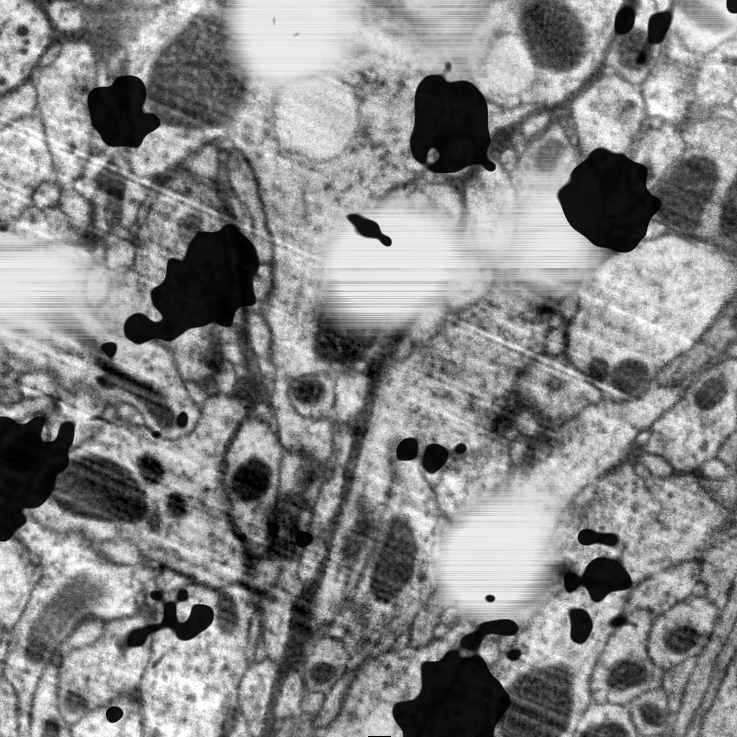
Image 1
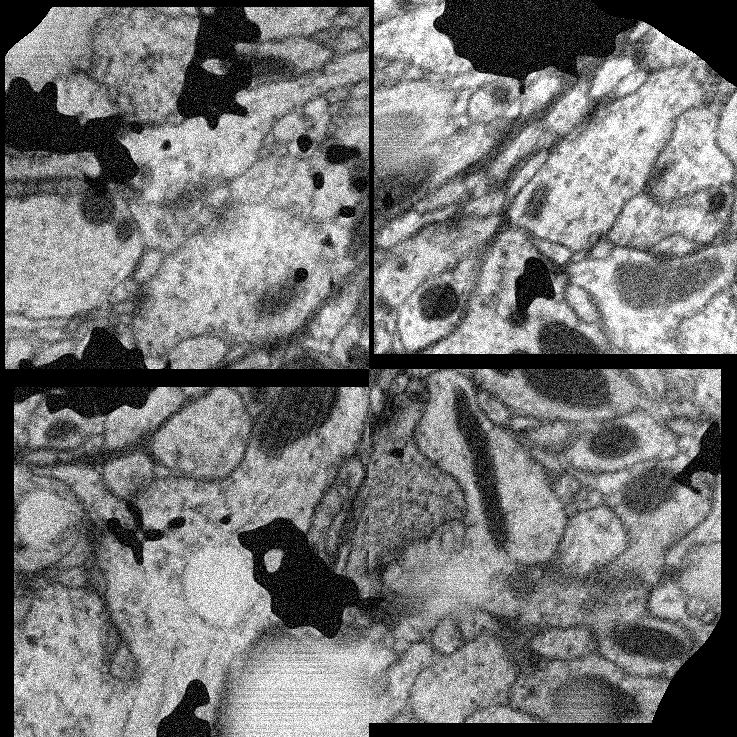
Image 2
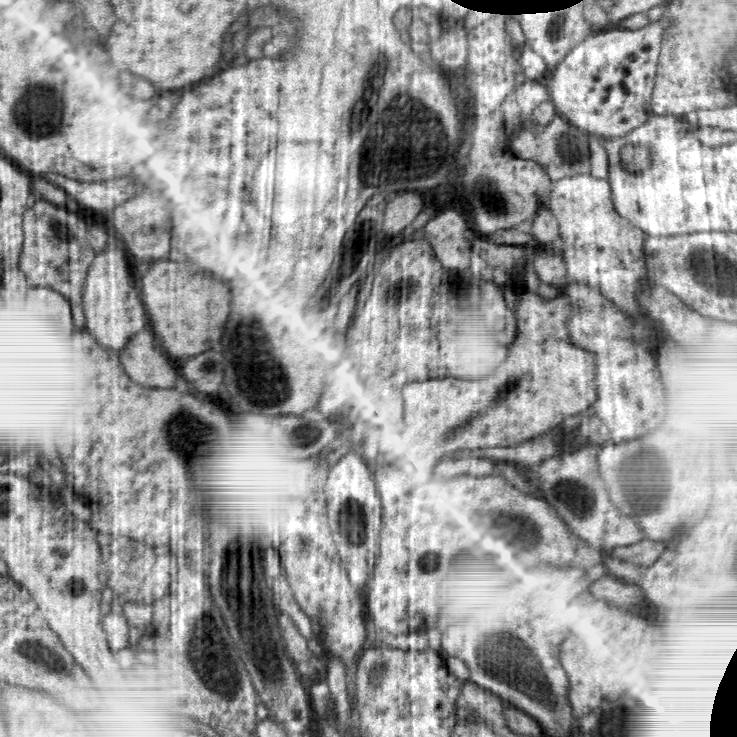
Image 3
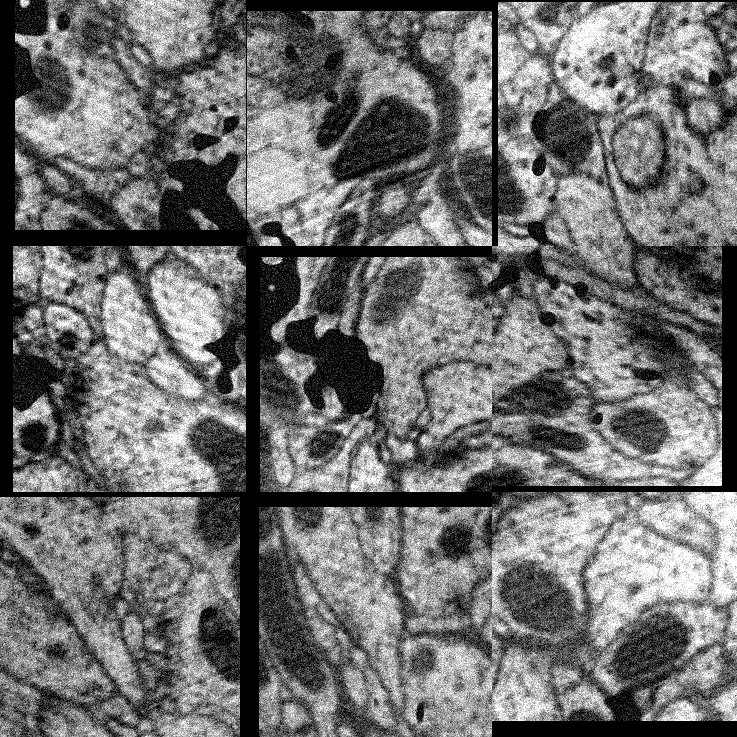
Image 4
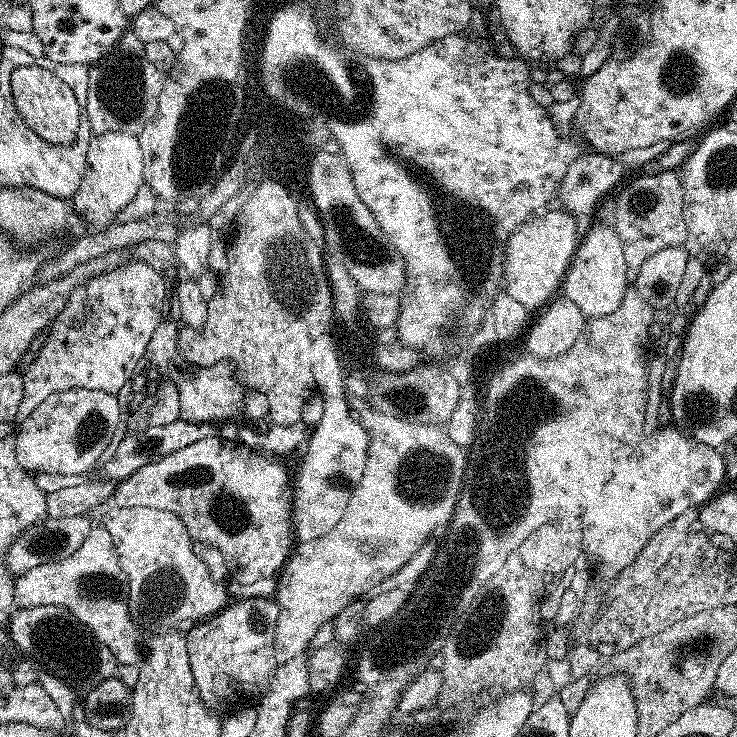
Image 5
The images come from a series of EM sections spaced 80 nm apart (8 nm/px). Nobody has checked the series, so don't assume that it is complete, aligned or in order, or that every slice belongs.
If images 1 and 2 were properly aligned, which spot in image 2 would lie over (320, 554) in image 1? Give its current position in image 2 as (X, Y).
(434, 199)

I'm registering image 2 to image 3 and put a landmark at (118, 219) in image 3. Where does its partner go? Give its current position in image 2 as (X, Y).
(101, 464)

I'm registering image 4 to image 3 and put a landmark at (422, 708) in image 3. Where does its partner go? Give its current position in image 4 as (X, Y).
(475, 702)

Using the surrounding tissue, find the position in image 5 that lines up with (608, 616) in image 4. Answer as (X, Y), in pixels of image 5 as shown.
(101, 615)

